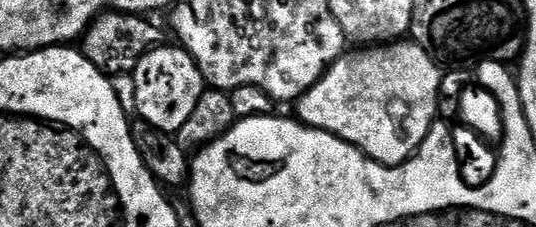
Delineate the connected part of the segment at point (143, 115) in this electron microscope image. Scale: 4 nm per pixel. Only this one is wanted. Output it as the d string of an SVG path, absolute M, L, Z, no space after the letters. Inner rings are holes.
M160 46L149 50L137 62L133 73L135 79L135 108L138 119L157 126L157 130L175 134L192 117L197 102L205 89L205 81L197 62L182 46Z

